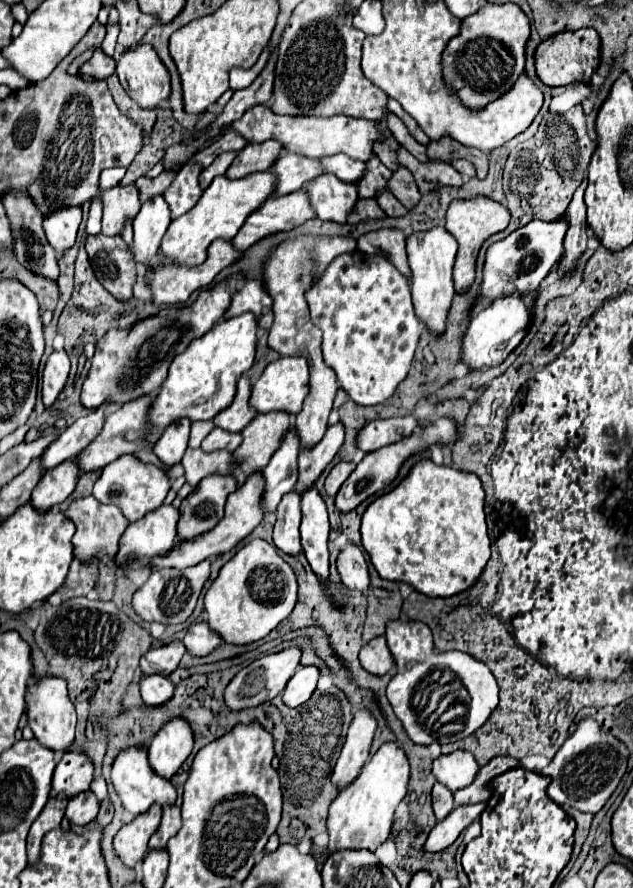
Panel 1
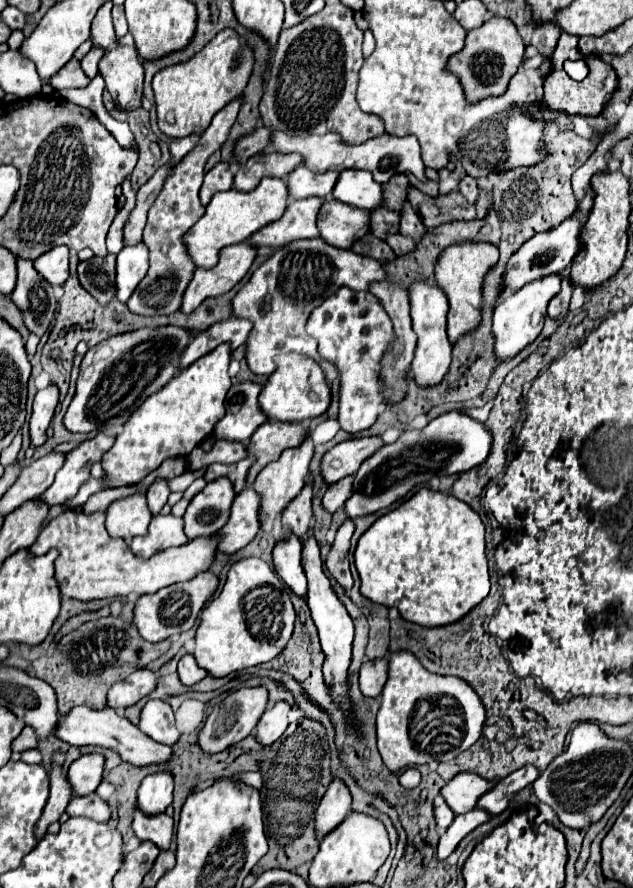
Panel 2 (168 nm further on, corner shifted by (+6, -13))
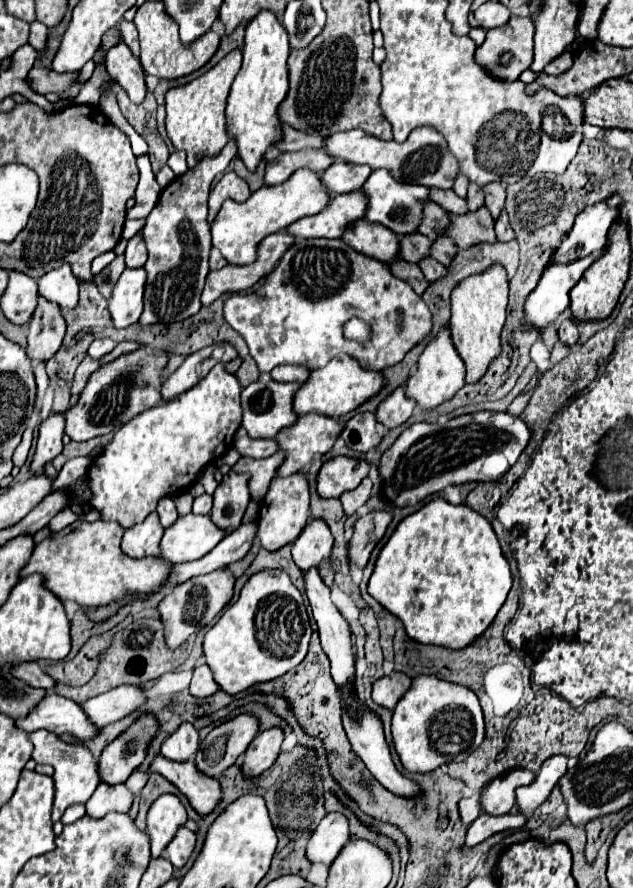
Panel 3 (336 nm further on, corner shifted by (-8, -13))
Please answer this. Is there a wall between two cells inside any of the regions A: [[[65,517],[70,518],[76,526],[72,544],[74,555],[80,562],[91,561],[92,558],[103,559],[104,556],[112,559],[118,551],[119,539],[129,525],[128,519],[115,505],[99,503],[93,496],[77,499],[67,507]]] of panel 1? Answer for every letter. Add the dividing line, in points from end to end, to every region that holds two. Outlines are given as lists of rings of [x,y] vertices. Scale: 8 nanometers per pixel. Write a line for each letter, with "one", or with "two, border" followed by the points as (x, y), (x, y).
A: one

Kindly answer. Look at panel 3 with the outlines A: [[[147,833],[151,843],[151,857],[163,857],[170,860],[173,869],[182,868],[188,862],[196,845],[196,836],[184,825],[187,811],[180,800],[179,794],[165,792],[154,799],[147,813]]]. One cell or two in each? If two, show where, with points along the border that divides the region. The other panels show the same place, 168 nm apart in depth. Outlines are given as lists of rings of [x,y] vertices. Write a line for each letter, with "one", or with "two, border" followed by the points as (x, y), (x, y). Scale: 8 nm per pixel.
A: two, border (184, 826), (181, 825), (175, 831), (161, 851), (161, 856)

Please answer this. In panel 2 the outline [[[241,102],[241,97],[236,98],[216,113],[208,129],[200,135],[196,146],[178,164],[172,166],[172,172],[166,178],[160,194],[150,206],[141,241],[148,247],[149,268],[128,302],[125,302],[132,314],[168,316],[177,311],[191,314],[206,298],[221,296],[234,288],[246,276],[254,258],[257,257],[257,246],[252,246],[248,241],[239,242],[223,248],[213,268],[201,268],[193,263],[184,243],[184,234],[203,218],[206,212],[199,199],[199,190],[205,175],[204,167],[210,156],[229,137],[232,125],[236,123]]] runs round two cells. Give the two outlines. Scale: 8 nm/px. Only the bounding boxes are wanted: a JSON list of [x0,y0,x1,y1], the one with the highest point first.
[[125,97,241,316],[181,241,257,314]]

